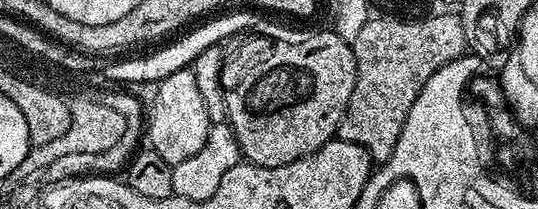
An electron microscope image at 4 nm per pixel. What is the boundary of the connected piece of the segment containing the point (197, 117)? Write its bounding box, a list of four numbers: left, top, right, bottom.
[146,68,210,167]

